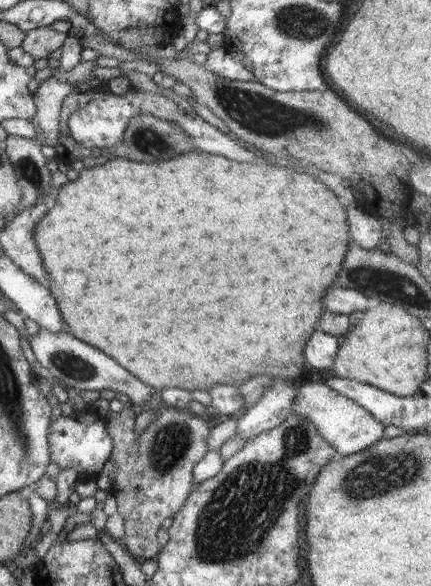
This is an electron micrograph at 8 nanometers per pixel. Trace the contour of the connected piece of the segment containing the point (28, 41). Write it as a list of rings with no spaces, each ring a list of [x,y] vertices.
[[[39,26],[26,32],[20,47],[35,59],[49,59],[49,54],[63,46],[66,36],[66,32],[55,31],[49,26]]]

